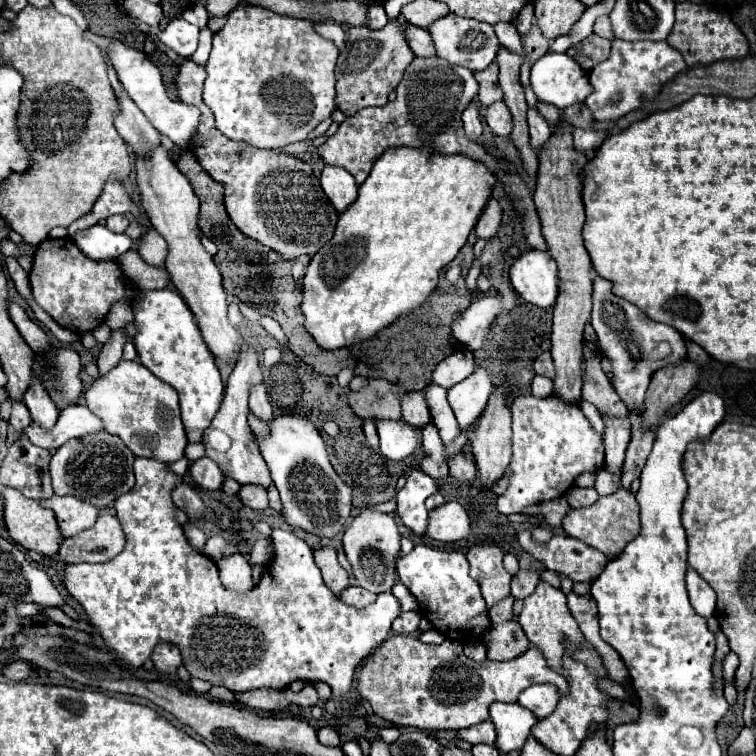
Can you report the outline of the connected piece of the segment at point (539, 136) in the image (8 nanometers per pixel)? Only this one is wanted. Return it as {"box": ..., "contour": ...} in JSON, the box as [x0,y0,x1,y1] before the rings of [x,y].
{"box":[528,110,552,154],"contour":[[[536,110],[528,112],[528,128],[530,128],[530,144],[536,150],[536,154],[540,154],[542,148],[544,148],[544,144],[552,136],[552,130],[548,128],[546,120]]]}

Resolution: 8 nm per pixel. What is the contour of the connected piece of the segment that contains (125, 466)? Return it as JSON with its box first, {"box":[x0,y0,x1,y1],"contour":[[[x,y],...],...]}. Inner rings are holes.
{"box":[50,432,134,508],"contour":[[[108,432],[92,434],[80,440],[68,440],[60,446],[50,460],[50,476],[52,488],[58,496],[74,496],[84,502],[90,502],[98,508],[108,508],[114,504],[116,498],[132,490],[134,486],[134,454],[124,446],[124,442]]]}

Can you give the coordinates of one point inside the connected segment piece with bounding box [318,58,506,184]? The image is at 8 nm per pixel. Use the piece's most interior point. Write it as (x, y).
(429, 103)

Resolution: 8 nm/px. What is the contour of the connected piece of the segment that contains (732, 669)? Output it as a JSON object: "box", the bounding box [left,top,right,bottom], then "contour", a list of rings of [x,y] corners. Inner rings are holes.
{"box":[722,651,739,683],"contour":[[[730,651],[728,654],[726,655],[726,658],[731,657],[731,659],[726,659],[724,664],[722,662],[722,679],[724,683],[726,681],[734,683],[736,677],[736,671],[739,666],[739,658],[732,651]],[[727,660],[731,662],[727,663]]]}

